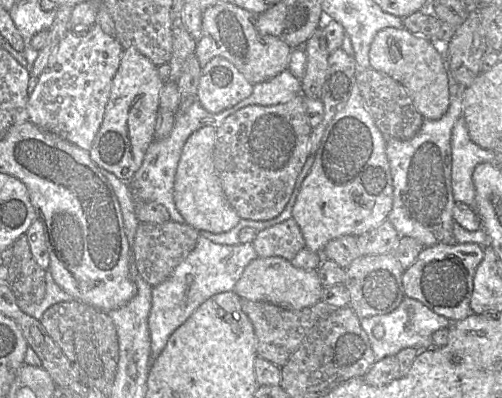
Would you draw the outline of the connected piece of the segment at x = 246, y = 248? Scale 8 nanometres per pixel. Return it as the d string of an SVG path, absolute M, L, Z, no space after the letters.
M308 155L297 177L292 195L284 211L279 216L268 221L240 219L234 228L225 233L214 234L208 231L199 231L200 236L194 250L174 269L173 273L164 282L152 288L152 303L148 317L152 363L165 348L172 333L210 297L234 290L245 267L258 257L253 243L240 243L239 232L246 227L260 232L292 217L295 201L303 181L314 163L314 158L315 156Z

